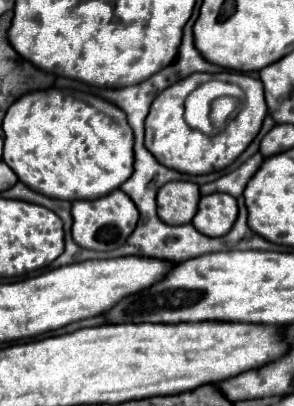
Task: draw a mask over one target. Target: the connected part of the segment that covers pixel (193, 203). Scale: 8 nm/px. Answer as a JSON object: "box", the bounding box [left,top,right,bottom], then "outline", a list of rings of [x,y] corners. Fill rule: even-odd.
{"box":[158,182,200,224],"outline":[[[168,182],[158,192],[158,216],[162,222],[188,224],[198,208],[200,192],[192,182]]]}

